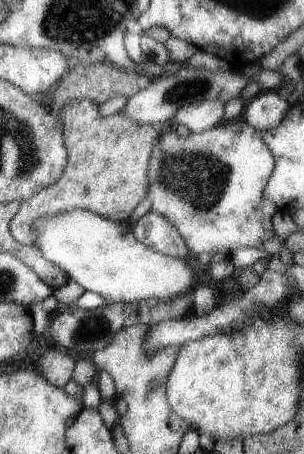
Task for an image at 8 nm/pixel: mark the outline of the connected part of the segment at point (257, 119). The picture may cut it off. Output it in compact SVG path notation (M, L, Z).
M263 90L244 104L241 119L264 132L283 119L288 107L286 99L281 99L276 91Z

